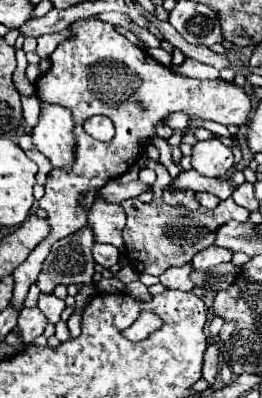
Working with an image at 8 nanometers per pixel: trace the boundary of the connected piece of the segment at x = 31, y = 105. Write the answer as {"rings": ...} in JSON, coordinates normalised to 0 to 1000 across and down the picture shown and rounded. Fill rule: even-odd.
{"rings":[[[80,241],[88,291],[95,291],[95,332],[118,332],[118,317],[149,296],[149,251],[134,241]]]}

